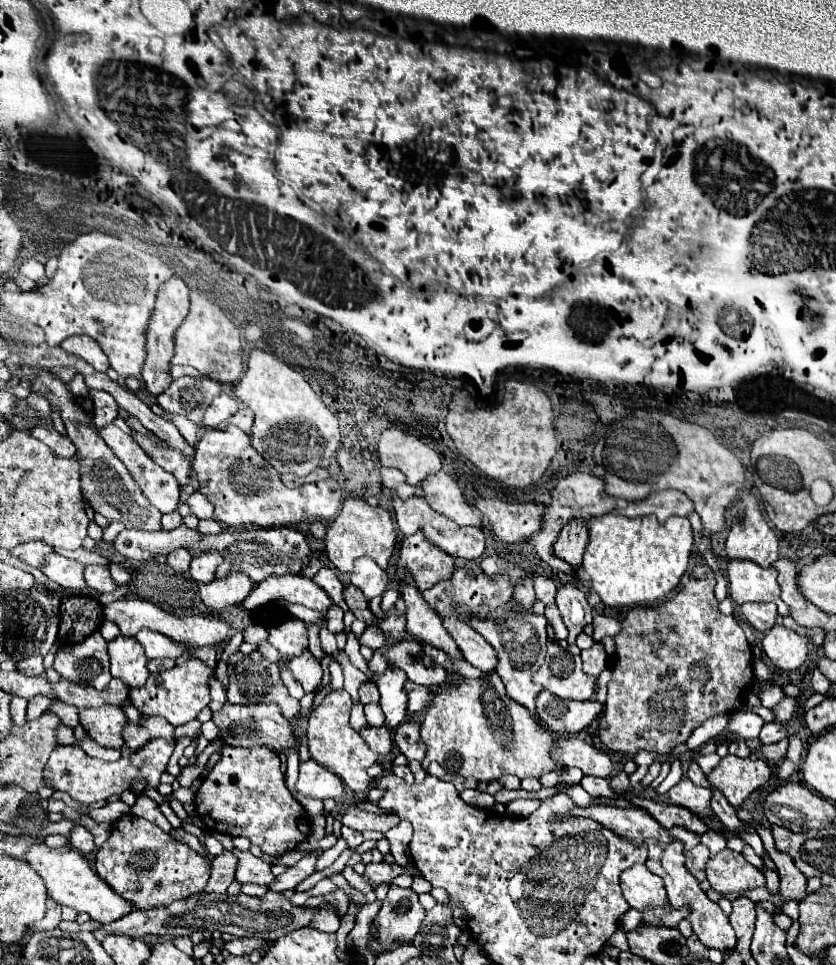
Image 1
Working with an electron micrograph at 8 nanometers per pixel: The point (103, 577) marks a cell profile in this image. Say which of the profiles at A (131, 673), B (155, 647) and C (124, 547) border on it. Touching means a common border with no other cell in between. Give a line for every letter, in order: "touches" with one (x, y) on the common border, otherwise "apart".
A: apart
B: apart
C: apart

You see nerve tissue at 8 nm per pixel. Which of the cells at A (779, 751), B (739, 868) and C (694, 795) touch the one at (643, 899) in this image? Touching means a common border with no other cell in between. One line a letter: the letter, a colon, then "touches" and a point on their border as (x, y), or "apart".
A: apart
B: apart
C: apart

